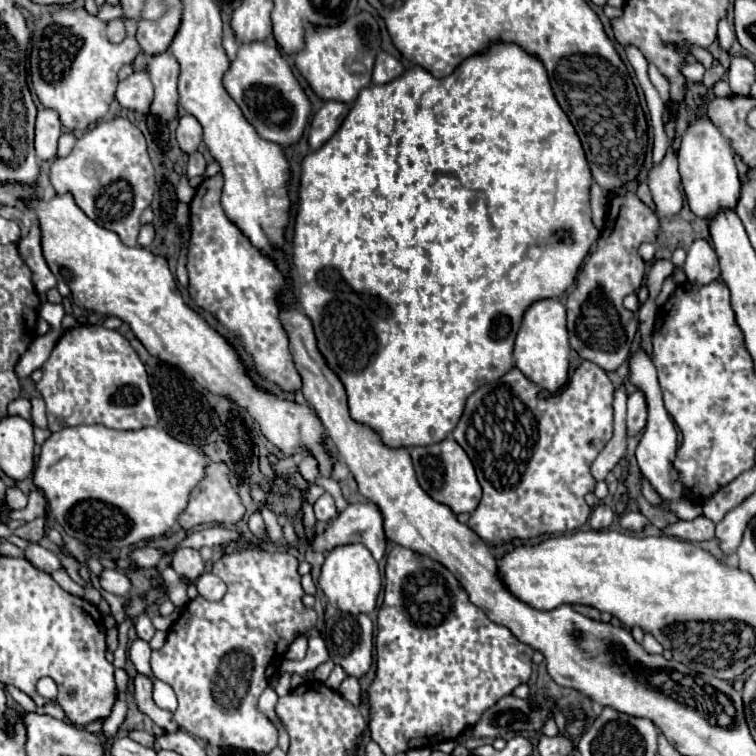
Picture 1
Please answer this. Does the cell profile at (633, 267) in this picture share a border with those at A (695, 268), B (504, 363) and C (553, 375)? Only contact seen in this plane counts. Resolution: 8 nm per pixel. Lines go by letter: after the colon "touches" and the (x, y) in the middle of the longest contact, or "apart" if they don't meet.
A: apart
B: touches (582, 263)
C: touches (566, 325)

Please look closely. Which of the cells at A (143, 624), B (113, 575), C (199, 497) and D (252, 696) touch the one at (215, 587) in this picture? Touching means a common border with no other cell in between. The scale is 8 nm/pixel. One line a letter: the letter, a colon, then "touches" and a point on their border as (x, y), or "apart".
A: apart
B: apart
C: apart
D: touches (223, 582)

